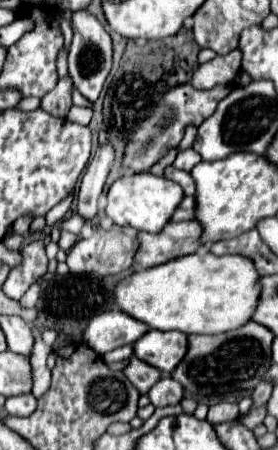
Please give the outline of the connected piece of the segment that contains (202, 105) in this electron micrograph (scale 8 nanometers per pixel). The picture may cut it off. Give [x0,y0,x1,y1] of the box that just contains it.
[124,84,232,172]

